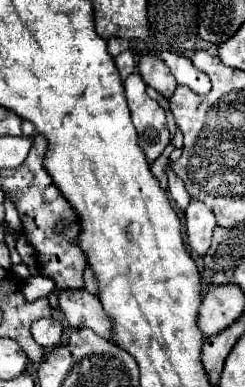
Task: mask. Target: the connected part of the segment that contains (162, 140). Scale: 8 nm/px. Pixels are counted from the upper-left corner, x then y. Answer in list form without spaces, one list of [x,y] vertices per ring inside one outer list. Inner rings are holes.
[[[136,73],[124,81],[124,91],[132,123],[138,131],[138,145],[152,165],[170,141],[164,109],[146,95],[146,83]]]

